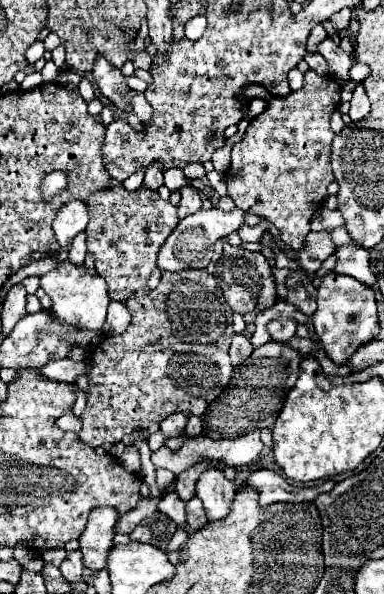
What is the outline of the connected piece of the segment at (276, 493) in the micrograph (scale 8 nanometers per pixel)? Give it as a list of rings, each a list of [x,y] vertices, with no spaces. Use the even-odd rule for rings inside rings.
[[[259,469],[245,481],[245,485],[251,485],[253,489],[259,491],[259,503],[261,503],[261,507],[265,507],[265,505],[279,503],[279,501],[285,501],[285,503],[287,501],[291,501],[291,503],[313,501],[321,493],[329,493],[335,487],[335,481],[329,479],[325,483],[319,483],[313,487],[295,487],[279,473],[269,471],[269,469]]]

